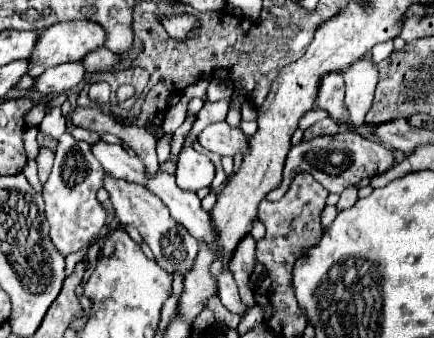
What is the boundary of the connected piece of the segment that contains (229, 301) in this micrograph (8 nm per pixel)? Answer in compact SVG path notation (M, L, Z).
M217 259L213 261L211 265L211 273L217 277L217 283L219 283L219 299L221 303L235 315L243 317L247 313L247 305L243 305L241 297L239 297L239 291L237 291L237 285L233 281L233 275L229 273L227 267L223 267L223 261Z

